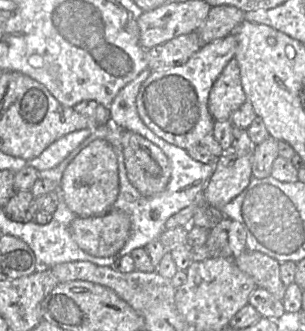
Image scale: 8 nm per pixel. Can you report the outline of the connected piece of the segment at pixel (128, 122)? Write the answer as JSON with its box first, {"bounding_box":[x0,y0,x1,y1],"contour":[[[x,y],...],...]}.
{"bounding_box":[109,70,164,140],"contour":[[[151,70],[142,72],[137,78],[123,87],[116,95],[109,106],[111,123],[125,130],[142,135],[146,139],[155,137],[158,140],[164,139],[153,133],[141,120],[136,106],[137,95],[141,86],[147,80]]]}

